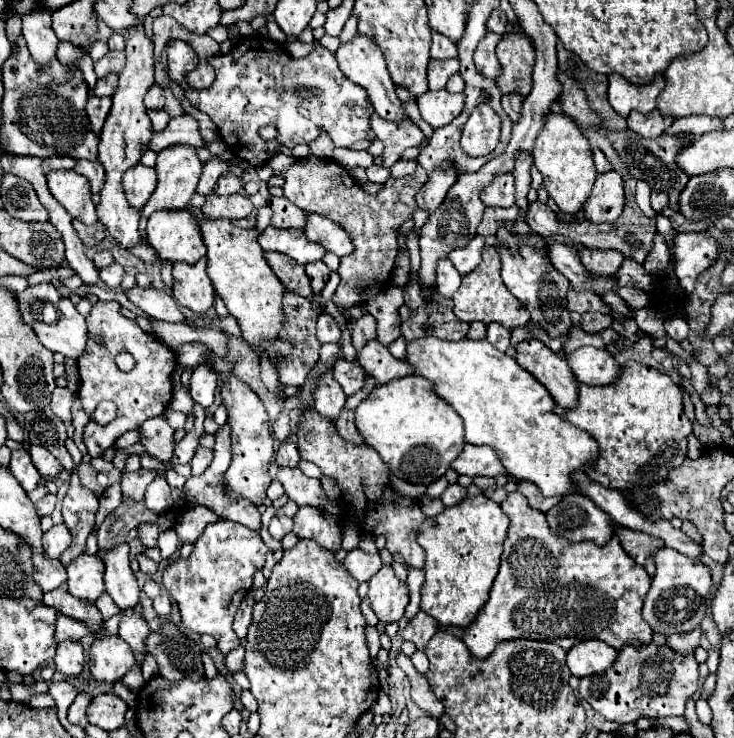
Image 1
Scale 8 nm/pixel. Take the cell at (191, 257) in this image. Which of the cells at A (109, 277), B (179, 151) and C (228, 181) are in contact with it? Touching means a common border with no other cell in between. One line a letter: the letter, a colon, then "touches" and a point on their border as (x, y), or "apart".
A: apart
B: touches (160, 210)
C: apart

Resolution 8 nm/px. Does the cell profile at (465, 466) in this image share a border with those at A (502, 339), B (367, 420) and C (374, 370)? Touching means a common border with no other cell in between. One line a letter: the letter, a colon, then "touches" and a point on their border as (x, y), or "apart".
A: apart
B: touches (458, 455)
C: apart

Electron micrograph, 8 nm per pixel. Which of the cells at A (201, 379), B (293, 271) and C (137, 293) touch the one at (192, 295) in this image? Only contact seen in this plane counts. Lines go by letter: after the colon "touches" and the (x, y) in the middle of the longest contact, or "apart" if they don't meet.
A: apart
B: apart
C: touches (174, 298)

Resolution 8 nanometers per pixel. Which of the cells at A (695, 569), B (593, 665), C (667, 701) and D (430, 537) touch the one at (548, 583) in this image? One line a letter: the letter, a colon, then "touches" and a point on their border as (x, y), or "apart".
A: touches (643, 605)
B: touches (594, 639)
C: touches (635, 643)
D: touches (498, 566)

